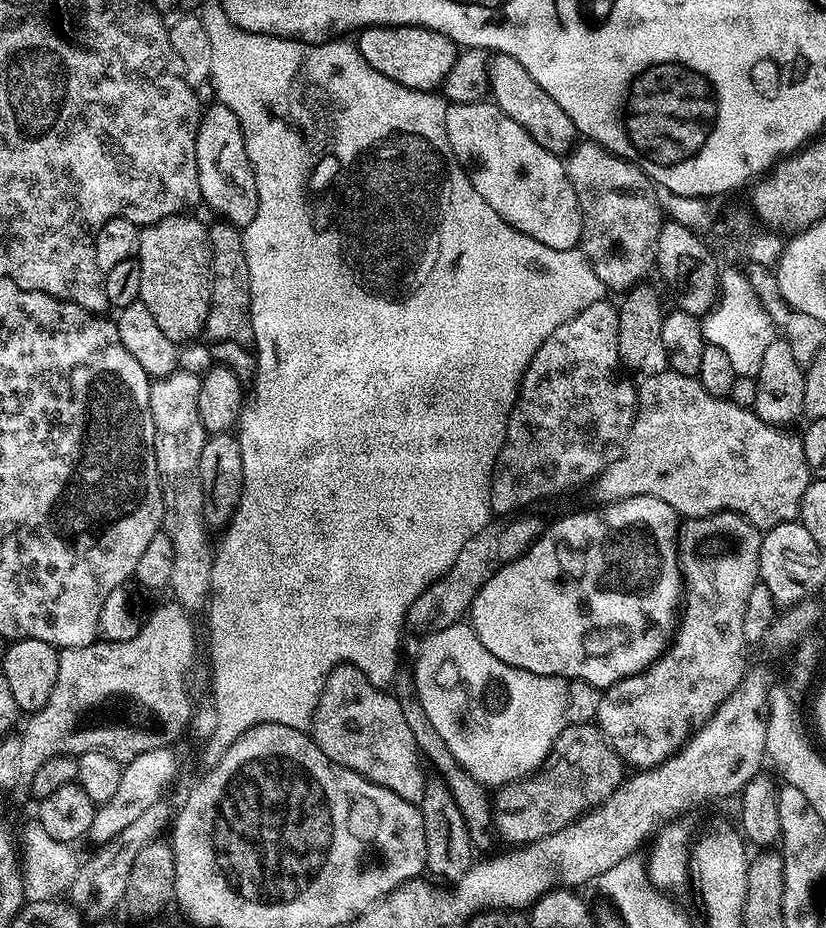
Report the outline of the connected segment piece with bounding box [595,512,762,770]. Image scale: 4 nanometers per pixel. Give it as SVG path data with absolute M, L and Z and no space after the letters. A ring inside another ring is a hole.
M737 512L694 516L679 525L676 562L678 576L682 581L682 611L679 613L674 635L668 647L661 651L653 664L603 689L604 697L602 702L598 702L595 723L625 765L643 770L661 764L663 760L669 760L689 736L716 713L718 706L722 706L722 702L726 702L726 698L734 694L734 690L746 678L746 641L742 622L746 622L746 601L750 598L750 590L754 590L760 583L761 535L761 529L755 528Z

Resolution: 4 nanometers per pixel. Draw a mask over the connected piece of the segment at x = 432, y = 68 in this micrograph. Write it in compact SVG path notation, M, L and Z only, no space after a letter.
M377 26L363 29L359 36L358 47L362 58L366 58L378 74L386 74L386 78L414 90L430 92L439 89L446 74L450 74L450 66L454 66L456 61L458 45L429 28Z

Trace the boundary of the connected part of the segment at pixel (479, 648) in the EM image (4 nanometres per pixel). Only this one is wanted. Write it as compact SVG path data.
M468 622L446 626L446 630L425 636L419 643L420 654L414 667L416 697L422 702L422 710L426 710L426 718L430 718L430 726L434 726L446 746L450 746L450 754L454 754L456 761L479 784L492 790L531 776L543 764L558 734L566 727L568 681L562 676L530 674L530 670L518 670L494 658Z

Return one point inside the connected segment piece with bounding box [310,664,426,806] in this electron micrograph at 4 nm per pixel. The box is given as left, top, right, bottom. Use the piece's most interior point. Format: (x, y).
(367, 733)

